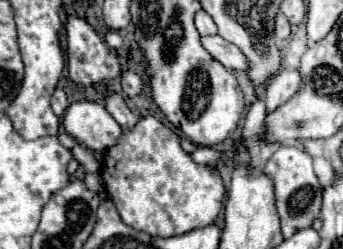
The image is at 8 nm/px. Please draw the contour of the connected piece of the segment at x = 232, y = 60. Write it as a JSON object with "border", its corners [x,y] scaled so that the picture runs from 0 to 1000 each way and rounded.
{"border":[[[627,137],[627,145],[586,145],[586,177],[656,273],[668,273],[668,281],[714,281],[720,273],[720,241],[714,241],[708,209],[697,209],[697,193],[668,177],[638,137]]]}

